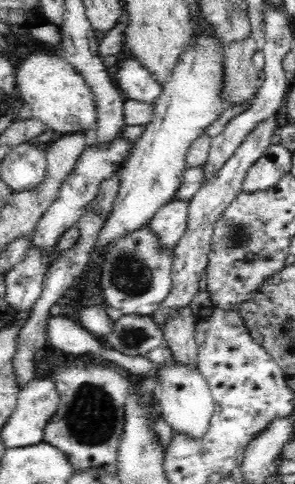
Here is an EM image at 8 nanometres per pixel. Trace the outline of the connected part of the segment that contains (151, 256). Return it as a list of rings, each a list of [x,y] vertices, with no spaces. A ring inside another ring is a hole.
[[[150,224],[117,238],[106,249],[99,267],[99,286],[106,305],[120,310],[125,316],[150,316],[163,306],[172,287],[171,268],[173,249],[162,249],[159,238],[151,231]]]

